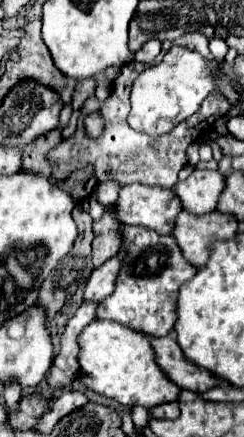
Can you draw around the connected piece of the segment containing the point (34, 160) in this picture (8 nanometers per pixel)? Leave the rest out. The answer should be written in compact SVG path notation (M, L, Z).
M51 130L51 132L39 136L39 140L33 140L31 144L27 144L27 148L23 148L23 168L31 170L31 172L39 172L43 176L45 174L51 176L53 164L47 160L47 154L61 140L63 140L61 134L57 130Z

